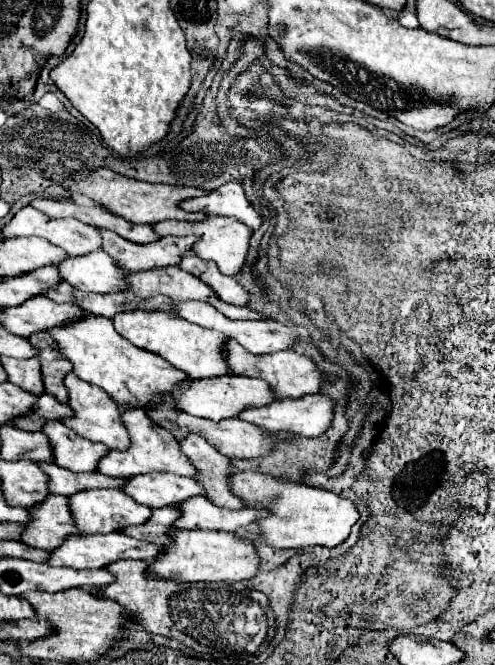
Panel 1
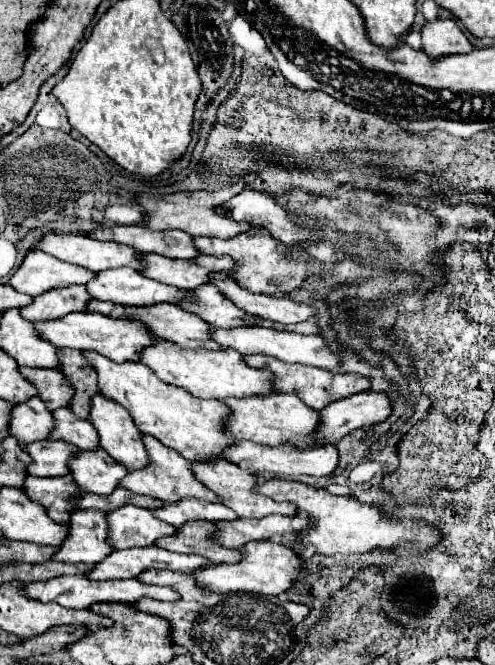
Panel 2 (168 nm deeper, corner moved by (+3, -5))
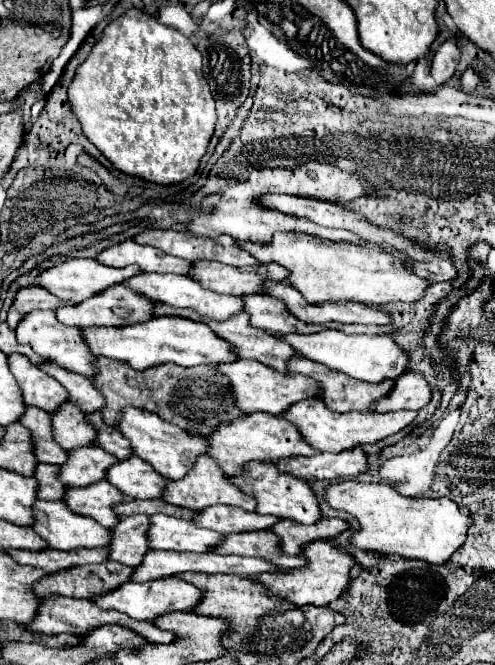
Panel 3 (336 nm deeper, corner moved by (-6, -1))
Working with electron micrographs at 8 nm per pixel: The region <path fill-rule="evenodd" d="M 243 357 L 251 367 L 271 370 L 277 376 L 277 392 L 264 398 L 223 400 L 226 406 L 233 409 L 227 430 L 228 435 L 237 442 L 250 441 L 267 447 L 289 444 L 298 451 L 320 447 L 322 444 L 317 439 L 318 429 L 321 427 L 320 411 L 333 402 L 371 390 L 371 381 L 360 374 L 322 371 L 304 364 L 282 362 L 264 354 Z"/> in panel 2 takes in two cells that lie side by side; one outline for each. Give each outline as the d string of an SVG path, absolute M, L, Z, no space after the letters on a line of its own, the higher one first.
M264 354L243 355L243 357L244 361L251 367L271 370L277 376L276 389L278 392L296 394L304 404L317 411L322 411L331 403L346 399L353 394L371 390L371 381L360 374L322 371L304 364L282 362L278 358Z
M277 391L264 398L226 399L223 403L233 409L227 430L228 435L234 437L237 442L250 441L267 447L289 444L298 451L306 451L322 445L317 439L318 429L321 427L320 411L304 404L296 394Z

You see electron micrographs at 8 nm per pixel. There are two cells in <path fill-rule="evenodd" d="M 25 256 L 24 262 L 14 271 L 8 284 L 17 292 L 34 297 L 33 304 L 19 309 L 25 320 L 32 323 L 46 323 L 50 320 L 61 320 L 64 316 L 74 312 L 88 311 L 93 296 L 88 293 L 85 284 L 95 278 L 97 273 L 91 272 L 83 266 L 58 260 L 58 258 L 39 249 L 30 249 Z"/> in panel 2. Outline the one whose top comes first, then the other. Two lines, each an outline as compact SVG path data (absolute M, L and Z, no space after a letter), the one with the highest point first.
M30 249L25 256L24 262L14 271L8 285L17 292L33 297L59 288L88 284L97 275L83 266L58 260L39 249Z
M73 285L36 296L33 304L19 309L19 312L32 323L46 323L61 320L74 312L86 312L92 300L93 296L88 293L85 285Z

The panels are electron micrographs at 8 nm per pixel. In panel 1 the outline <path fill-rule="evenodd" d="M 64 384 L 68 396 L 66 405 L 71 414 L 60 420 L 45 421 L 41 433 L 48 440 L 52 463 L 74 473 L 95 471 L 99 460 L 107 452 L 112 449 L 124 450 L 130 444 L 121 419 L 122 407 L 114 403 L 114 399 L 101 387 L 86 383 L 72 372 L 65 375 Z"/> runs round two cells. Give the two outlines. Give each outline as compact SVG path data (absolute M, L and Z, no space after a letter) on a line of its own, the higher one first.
M72 372L65 375L64 384L68 396L66 405L70 408L71 414L70 416L62 417L60 422L80 437L89 439L93 443L101 443L102 446L106 446L109 450L126 449L130 444L130 440L121 419L122 407L114 403L114 399L110 398L107 392L101 390L101 387L86 383Z
M60 420L45 421L41 433L48 440L52 463L74 473L97 470L101 457L110 451L101 443L93 443L75 434Z

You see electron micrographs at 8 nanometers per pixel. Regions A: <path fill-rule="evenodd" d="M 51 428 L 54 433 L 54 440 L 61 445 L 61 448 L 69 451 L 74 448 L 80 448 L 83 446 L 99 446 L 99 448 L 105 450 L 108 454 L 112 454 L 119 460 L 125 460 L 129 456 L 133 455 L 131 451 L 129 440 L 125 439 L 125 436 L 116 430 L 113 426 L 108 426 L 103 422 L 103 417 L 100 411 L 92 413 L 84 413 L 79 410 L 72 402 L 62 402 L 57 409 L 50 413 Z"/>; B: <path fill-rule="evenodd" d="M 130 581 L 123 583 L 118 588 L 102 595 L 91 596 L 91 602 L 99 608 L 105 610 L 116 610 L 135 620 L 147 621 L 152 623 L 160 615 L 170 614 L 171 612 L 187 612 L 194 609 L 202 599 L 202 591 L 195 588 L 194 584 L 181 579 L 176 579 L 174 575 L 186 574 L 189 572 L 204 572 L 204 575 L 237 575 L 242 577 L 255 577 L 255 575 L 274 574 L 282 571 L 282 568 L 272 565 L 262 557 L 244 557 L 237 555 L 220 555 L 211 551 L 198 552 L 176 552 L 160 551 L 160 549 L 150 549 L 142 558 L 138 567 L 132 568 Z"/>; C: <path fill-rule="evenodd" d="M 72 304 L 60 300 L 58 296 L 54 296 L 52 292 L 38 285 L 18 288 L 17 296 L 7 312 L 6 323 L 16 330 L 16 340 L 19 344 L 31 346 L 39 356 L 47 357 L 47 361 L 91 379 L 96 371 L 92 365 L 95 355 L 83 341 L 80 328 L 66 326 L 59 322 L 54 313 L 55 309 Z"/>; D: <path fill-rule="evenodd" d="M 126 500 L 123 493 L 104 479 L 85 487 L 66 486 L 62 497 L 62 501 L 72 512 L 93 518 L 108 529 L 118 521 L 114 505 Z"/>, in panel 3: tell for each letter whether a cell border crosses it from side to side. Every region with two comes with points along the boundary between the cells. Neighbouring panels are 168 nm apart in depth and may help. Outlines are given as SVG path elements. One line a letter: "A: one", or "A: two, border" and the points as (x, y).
A: two, border (86, 413), (85, 419), (95, 431), (94, 444)
B: two, border (173, 577), (150, 579), (145, 582), (130, 581)
C: two, border (53, 311), (51, 309), (28, 311), (18, 321), (16, 329)
D: one

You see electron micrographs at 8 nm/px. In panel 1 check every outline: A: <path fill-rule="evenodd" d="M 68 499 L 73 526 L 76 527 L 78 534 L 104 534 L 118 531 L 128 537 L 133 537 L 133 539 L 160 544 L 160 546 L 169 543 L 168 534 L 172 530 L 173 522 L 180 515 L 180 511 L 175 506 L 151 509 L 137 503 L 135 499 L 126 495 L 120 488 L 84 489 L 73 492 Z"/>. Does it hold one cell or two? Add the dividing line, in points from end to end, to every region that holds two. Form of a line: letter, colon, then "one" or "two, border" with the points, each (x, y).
A: two, border (152, 509), (151, 514), (146, 520), (124, 526), (120, 531)

